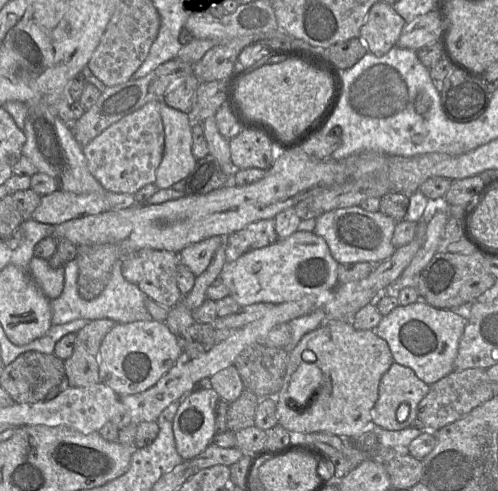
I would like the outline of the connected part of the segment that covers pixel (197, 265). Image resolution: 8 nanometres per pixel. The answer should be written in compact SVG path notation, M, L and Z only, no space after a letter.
M212 236L185 247L180 253L181 264L187 266L197 277L209 266L213 255L224 242L225 237Z

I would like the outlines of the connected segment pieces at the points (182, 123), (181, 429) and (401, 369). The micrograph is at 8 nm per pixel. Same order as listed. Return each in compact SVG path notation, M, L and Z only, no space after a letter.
M161 100L161 117L165 133L162 161L156 172L158 189L170 188L186 179L194 169L196 159L192 154L192 125L190 114L169 107Z
M207 383L185 395L172 422L176 449L189 461L211 444L215 431L216 406L220 397Z
M393 362L389 370L381 377L378 400L373 407L372 422L385 430L408 428L417 417L418 404L428 391L429 385L420 380L411 368Z

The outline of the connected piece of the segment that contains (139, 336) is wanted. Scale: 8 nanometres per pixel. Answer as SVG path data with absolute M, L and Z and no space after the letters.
M150 319L117 323L105 335L99 349L100 382L110 387L120 396L141 393L156 384L181 359L183 359L183 350L165 322Z

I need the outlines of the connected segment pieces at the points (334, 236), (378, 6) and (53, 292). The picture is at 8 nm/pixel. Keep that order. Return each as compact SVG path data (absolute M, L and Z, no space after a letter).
M360 206L333 209L316 218L314 233L322 237L339 263L369 262L378 264L390 258L396 247L392 236L397 222L380 211L369 212Z
M378 1L370 8L359 38L369 53L381 57L397 45L405 24L393 5Z
M33 256L29 262L29 275L50 300L58 298L63 292L64 267L54 269L47 260Z

